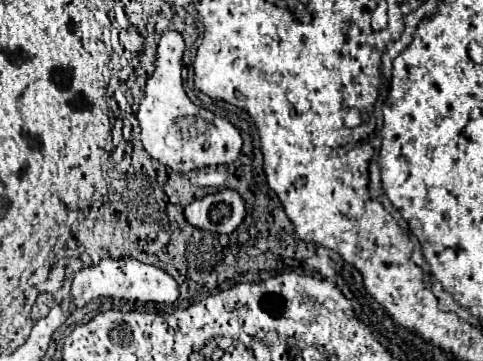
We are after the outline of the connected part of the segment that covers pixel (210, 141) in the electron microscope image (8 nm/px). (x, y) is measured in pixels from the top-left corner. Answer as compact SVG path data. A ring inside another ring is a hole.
M166 31L158 43L156 71L146 81L146 95L138 107L138 121L142 129L144 149L162 165L178 173L208 165L230 165L242 151L242 133L228 119L192 103L182 87L182 53L184 39L178 31Z

